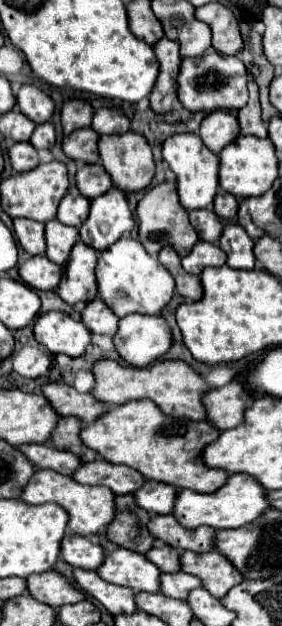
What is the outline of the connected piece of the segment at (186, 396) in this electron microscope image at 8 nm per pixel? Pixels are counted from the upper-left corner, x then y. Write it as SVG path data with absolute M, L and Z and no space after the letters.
M102 359L94 365L94 377L96 377L96 389L92 395L106 403L106 405L122 405L132 399L152 399L162 413L170 417L186 417L190 421L202 421L206 419L206 407L202 397L212 389L194 369L190 369L184 361L156 361L154 365L146 367L122 367L116 361Z

